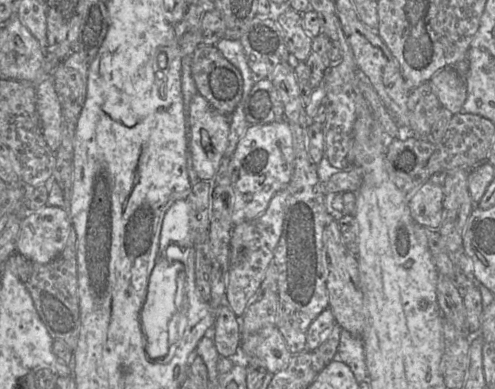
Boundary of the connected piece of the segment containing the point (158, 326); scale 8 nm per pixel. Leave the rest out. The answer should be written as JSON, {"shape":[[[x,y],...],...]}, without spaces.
{"shape":[[[159,254],[157,263],[150,274],[147,297],[140,312],[140,323],[143,333],[152,343],[153,349],[150,358],[156,361],[163,359],[169,351],[168,326],[171,317],[176,311],[175,297],[177,291],[177,277],[184,271],[184,264],[166,258]]]}

